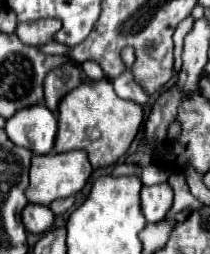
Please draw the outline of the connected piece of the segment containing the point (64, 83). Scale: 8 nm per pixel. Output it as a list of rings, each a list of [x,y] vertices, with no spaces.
[[[67,63],[63,67],[57,67],[47,73],[43,89],[45,89],[45,105],[57,113],[57,105],[65,93],[69,93],[73,87],[81,83],[81,71],[77,65]]]

